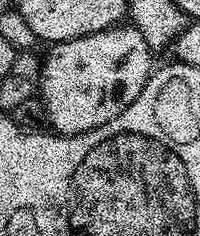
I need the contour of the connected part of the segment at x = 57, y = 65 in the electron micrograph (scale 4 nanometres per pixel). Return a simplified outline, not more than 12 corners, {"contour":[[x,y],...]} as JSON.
{"contour":[[127,22],[48,48],[38,95],[76,136],[117,118],[153,74]]}

